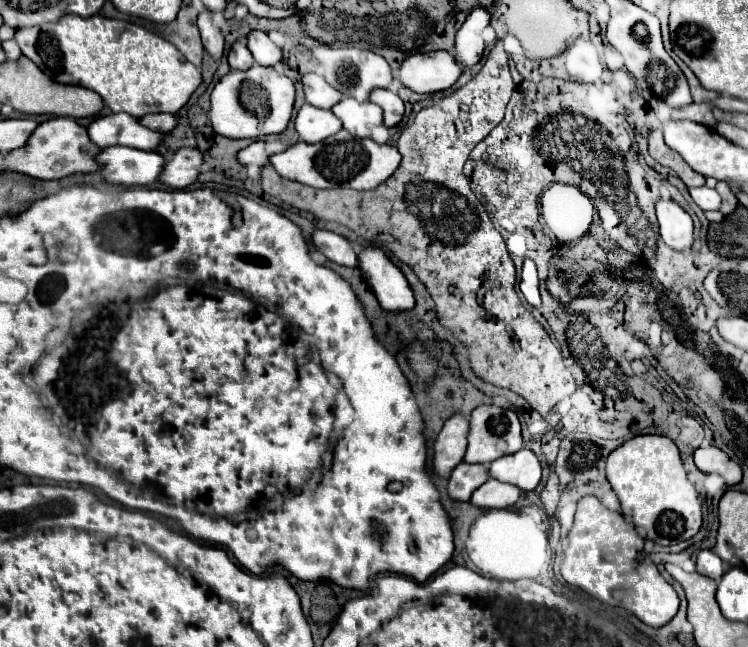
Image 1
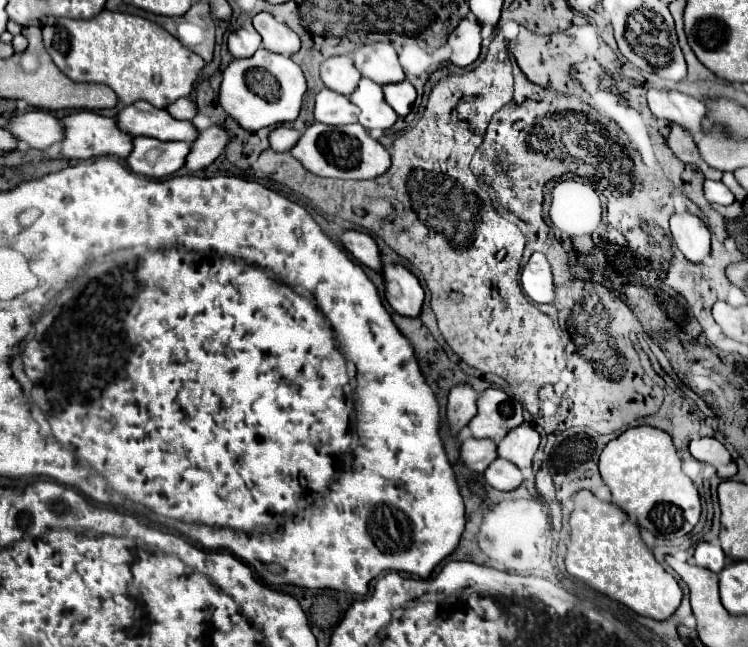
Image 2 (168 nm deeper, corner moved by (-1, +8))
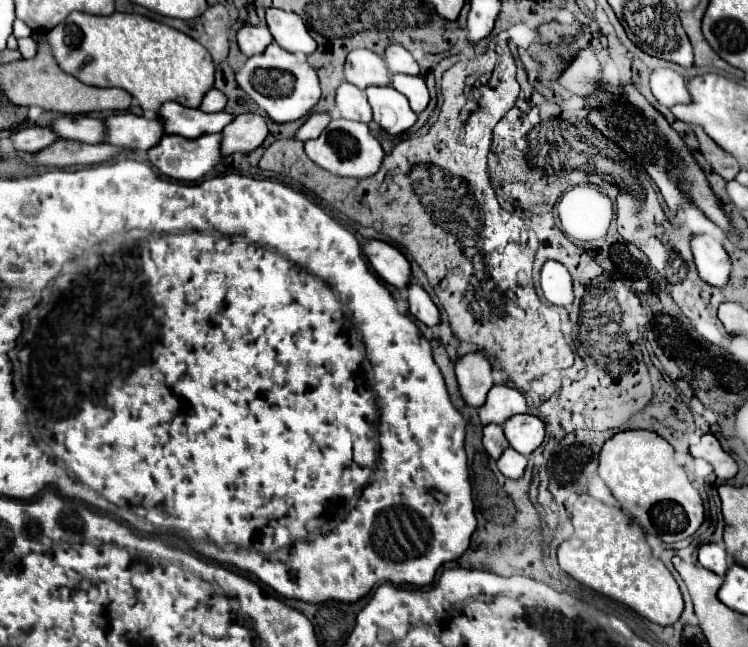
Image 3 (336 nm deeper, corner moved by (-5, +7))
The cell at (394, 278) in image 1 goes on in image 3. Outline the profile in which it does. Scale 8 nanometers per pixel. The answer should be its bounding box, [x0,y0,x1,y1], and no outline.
[407,283,441,327]

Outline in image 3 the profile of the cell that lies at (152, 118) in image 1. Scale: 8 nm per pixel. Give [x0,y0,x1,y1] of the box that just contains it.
[201,89,227,113]

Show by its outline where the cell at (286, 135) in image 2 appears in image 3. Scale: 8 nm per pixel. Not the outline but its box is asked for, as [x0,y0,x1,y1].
[295,113,331,141]

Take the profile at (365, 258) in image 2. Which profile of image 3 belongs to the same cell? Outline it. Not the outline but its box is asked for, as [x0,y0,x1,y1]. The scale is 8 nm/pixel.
[363,239,411,289]

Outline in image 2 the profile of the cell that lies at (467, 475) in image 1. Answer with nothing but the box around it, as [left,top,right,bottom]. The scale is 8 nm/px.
[459,438,497,472]

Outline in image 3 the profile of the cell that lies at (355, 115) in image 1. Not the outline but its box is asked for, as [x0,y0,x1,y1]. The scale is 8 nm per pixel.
[365,87,417,135]

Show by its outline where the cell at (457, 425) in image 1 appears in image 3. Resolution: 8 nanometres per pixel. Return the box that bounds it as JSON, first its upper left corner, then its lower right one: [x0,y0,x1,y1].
[455,351,493,407]

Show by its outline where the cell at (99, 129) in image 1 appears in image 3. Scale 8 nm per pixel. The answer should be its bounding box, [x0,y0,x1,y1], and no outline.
[159,103,233,139]

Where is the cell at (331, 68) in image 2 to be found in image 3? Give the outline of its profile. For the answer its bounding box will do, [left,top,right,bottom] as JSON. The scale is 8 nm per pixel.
[345,49,391,89]

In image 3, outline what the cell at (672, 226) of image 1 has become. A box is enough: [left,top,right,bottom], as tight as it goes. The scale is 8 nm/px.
[691,235,731,287]

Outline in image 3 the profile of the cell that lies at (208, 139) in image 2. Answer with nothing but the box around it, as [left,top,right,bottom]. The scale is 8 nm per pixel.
[221,113,269,155]

